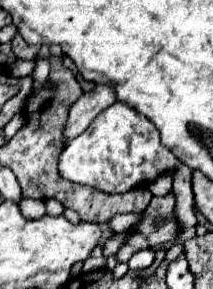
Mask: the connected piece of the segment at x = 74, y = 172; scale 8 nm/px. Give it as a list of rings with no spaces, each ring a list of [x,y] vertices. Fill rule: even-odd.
[[[116,101],[104,109],[80,137],[74,137],[66,145],[58,169],[68,181],[90,185],[106,193],[126,193],[150,185],[160,175],[172,173],[178,165],[178,157],[160,143],[160,133],[154,123],[136,113],[128,103]]]

